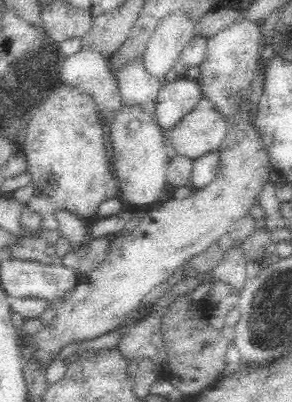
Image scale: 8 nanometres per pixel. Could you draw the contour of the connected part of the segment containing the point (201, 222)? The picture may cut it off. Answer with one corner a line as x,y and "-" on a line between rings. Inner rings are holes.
250,85
244,87
243,90
242,88
238,90
238,100
234,102
234,108
232,108
230,112
226,114
226,134
224,135
224,138
222,138
222,142
219,144
216,150
219,156
219,166
212,180
208,182
206,186
194,189
194,192
191,194
191,196
186,198
165,197
160,201
160,205
157,208
146,212
146,214
140,214
140,223
138,226
136,226
136,228
134,228
134,230
132,230
132,232
123,231
118,235
110,237
110,248
107,252
106,258
98,265
98,268
89,270
88,272
82,274
82,280
80,283
78,283
78,286
56,307
54,316
52,316
52,320
50,320
50,324
46,325
41,323
38,328
34,328
32,332
26,332
24,335
19,337
19,344
22,347
26,347
28,350
30,350
30,359
28,359
26,362
32,363
34,367
39,368
39,371
46,371
46,368
50,366
54,360
58,360
56,359
56,356
58,356
58,354
60,354
60,352
62,352
66,346
70,346
70,344
74,344
74,342
96,338
97,336
100,336
118,327
123,322
123,319
139,304
145,295
147,295
160,283
165,282
177,270
177,267
182,265
186,260
189,260
198,253
204,254
204,252
206,252
208,249
215,249
216,242
222,235
227,234
227,230
229,229
231,222
233,220
240,220
240,218
242,218
242,216
248,212
253,204
257,204
258,195
263,189
263,186
268,183
269,172
274,165
272,165
272,162
270,161
270,154
263,144
260,128
258,128
257,125
252,122
252,114
250,114
249,87

